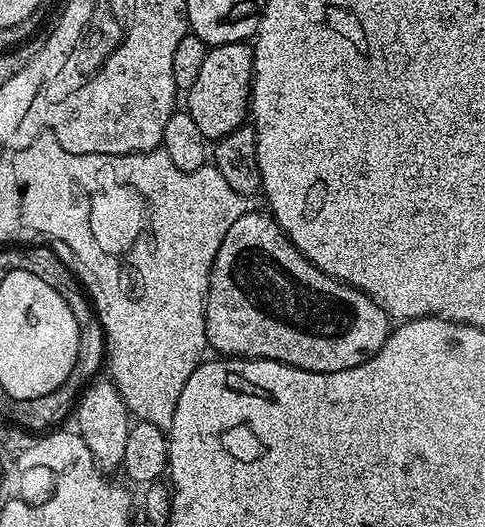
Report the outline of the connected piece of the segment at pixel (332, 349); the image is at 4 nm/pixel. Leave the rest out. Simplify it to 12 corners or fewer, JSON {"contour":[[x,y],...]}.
{"contour":[[269,212],[228,227],[206,296],[222,357],[313,373],[377,355],[392,318]]}

